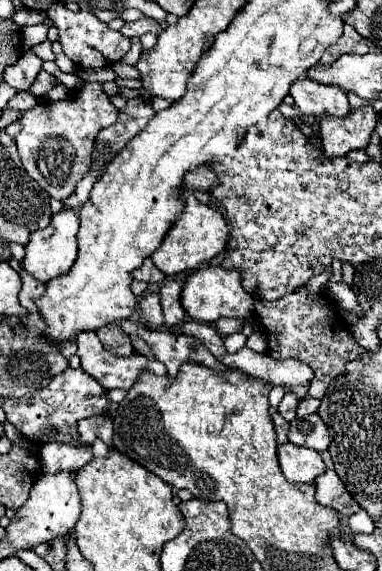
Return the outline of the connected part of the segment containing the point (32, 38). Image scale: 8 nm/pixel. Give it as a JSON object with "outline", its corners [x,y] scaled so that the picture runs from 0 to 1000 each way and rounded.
{"outline":[[[118,35],[113,42],[92,42],[60,53],[60,77],[76,84],[86,77],[102,77],[113,70],[123,70],[123,49],[128,49],[134,35]]]}

